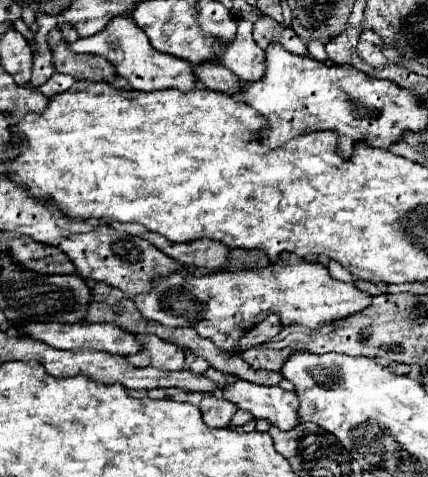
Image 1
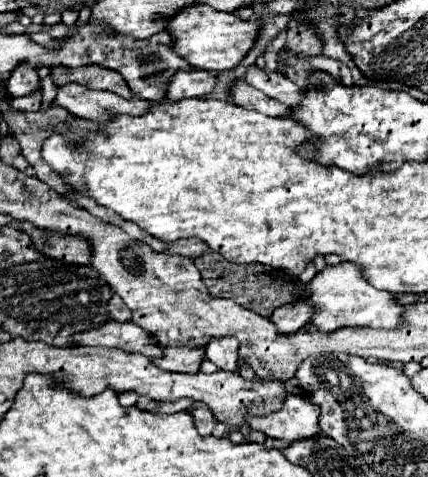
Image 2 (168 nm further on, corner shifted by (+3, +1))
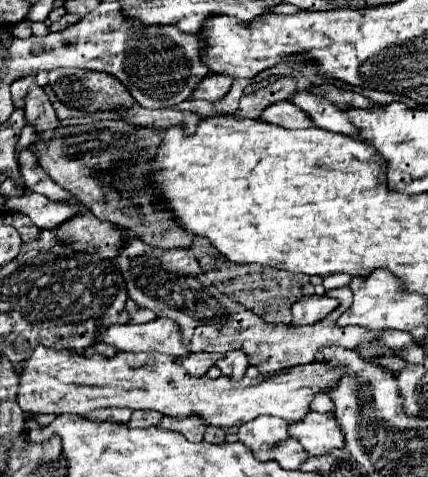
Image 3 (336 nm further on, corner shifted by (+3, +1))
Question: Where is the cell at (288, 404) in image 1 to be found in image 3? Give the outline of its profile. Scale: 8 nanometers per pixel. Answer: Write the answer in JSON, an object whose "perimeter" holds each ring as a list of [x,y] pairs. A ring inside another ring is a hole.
{"perimeter":[[[309,412],[305,420],[289,426],[289,434],[295,436],[311,456],[321,456],[333,448],[343,448],[343,432],[331,412]]]}

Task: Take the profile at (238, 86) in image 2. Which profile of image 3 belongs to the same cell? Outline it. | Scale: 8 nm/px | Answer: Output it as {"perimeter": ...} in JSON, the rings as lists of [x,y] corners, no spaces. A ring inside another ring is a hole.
{"perimeter":[[[283,100],[277,104],[271,104],[267,110],[263,110],[263,120],[275,126],[283,128],[311,128],[313,120],[295,104]]]}

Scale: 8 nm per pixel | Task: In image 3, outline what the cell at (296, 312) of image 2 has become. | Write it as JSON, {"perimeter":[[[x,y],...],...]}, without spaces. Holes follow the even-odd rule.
{"perimeter":[[[303,296],[293,304],[293,324],[295,326],[307,326],[323,320],[329,312],[333,312],[339,306],[339,300],[333,300],[329,296]]]}

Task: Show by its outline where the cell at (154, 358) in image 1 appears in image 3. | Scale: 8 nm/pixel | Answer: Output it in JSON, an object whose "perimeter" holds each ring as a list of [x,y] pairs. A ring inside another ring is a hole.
{"perimeter":[[[201,352],[201,354],[189,354],[187,358],[183,358],[181,360],[181,366],[187,370],[187,372],[191,372],[193,376],[203,376],[203,374],[207,374],[207,370],[211,368],[211,366],[215,366],[215,362],[217,360],[223,358],[225,354],[223,353],[208,353]]]}

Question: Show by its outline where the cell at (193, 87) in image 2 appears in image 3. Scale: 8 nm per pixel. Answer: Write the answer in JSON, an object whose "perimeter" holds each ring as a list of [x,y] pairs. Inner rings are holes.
{"perimeter":[[[209,74],[205,80],[199,82],[199,88],[193,92],[193,98],[201,98],[201,100],[217,102],[217,100],[225,98],[225,94],[229,92],[231,84],[233,84],[233,78],[231,78],[231,76]]]}

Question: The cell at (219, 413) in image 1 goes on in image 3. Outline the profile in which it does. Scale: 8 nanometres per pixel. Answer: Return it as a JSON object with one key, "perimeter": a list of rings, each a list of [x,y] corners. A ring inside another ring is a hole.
{"perimeter":[[[163,416],[163,420],[157,424],[159,428],[165,430],[173,430],[183,434],[187,440],[191,442],[201,442],[203,440],[203,432],[205,432],[205,424],[201,418],[197,416],[189,416],[189,418],[171,418],[171,416]]]}

